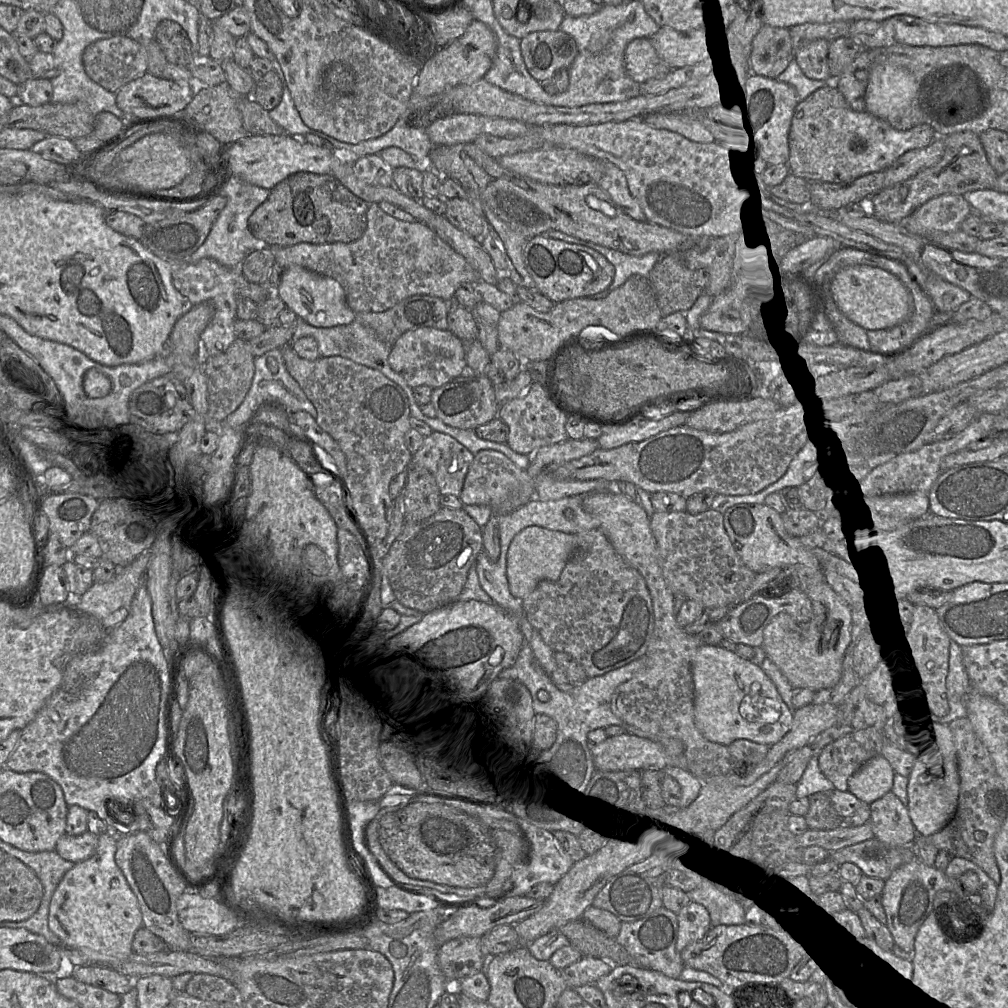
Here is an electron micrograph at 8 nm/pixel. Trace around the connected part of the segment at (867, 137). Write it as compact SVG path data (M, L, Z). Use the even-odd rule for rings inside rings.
M828 82L795 108L788 134L787 165L792 174L807 181L846 183L883 171L905 152L924 148L934 138L936 133L928 124L901 131L867 111L852 110L835 85Z

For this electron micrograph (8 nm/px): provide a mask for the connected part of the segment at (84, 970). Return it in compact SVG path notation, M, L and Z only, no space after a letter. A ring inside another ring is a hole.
M75 966L72 977L119 995L129 992L134 987L134 979L105 966Z

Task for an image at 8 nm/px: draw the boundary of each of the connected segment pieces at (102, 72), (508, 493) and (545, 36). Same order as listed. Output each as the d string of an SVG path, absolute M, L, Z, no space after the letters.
M115 35L111 38L91 43L85 48L82 54L82 61L87 76L104 89L113 93L116 93L125 84L148 73L145 48L137 41L124 35Z
M484 449L474 456L459 499L463 505L484 505L490 507L492 513L507 514L528 503L535 494L536 479L532 479L526 470L516 466L503 453Z
M560 30L530 33L521 39L520 48L527 70L540 83L552 80L560 69L568 69L578 54L574 39Z

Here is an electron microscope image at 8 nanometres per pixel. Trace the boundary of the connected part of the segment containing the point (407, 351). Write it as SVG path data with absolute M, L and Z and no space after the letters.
M422 327L409 330L393 344L388 362L410 387L425 385L435 389L461 375L467 365L466 344L449 329Z

